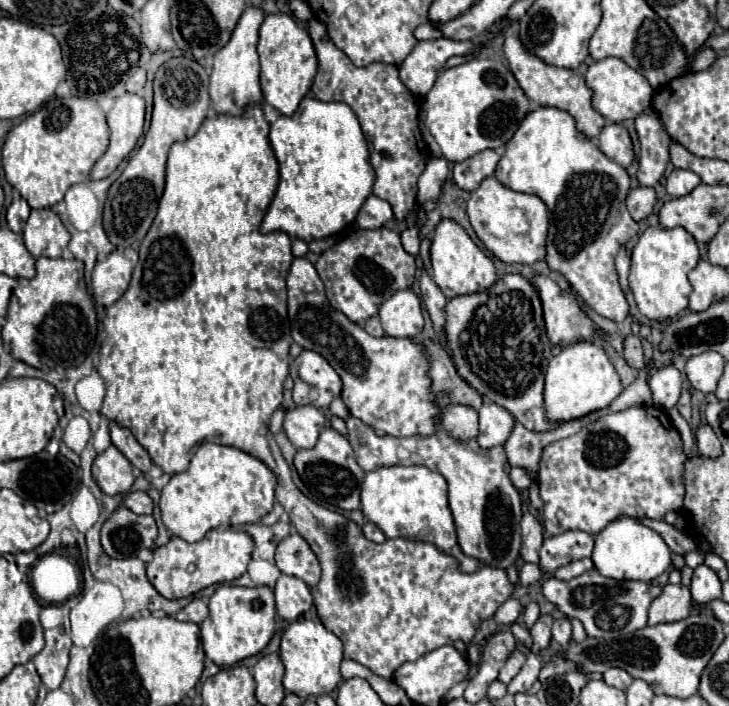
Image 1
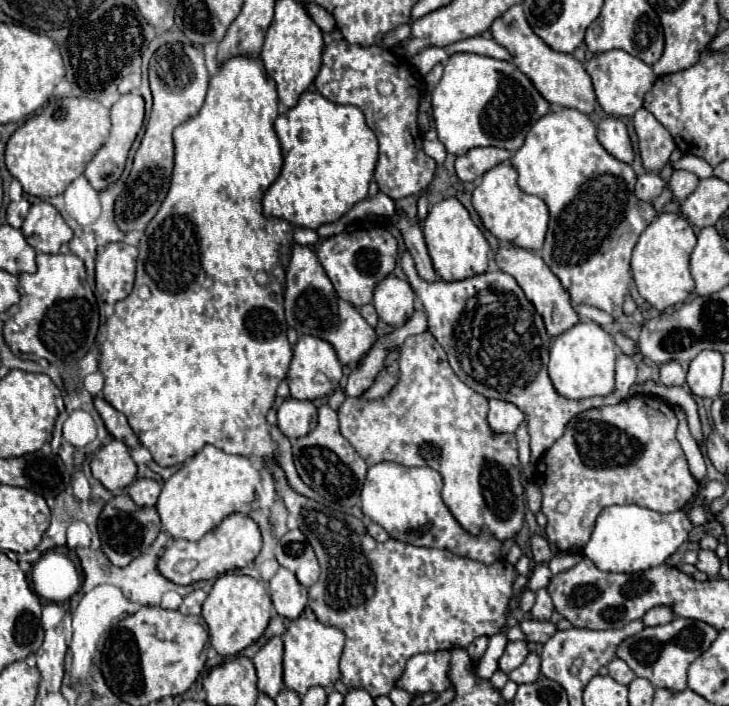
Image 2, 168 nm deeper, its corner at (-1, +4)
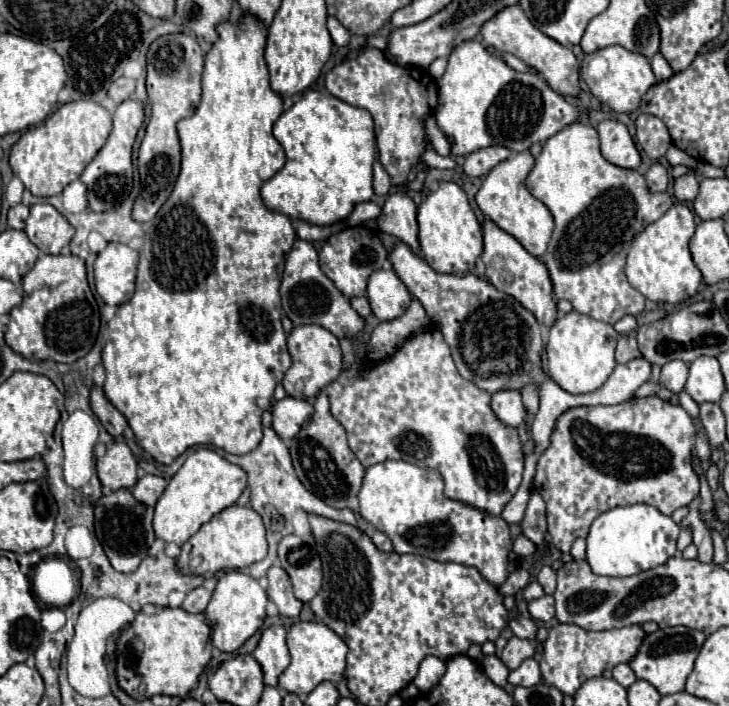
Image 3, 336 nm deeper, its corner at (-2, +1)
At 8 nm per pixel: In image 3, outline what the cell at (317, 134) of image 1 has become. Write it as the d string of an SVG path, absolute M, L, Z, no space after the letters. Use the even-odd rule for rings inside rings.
M308 89L274 123L274 137L286 151L286 165L262 185L262 201L270 211L312 225L334 225L344 221L354 205L372 199L376 143L374 121L366 109Z

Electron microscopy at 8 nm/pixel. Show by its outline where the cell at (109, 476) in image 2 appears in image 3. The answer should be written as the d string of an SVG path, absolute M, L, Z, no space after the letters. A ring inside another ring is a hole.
M114 441L108 445L106 455L96 461L96 471L100 483L110 491L130 489L138 481L136 457L124 441Z

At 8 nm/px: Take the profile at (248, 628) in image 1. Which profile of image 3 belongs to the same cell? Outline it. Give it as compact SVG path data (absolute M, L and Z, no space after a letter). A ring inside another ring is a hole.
M228 571L218 579L218 585L212 593L212 599L206 607L206 619L212 625L212 643L224 653L234 653L240 649L264 623L266 617L266 591L258 585L258 581L242 571Z

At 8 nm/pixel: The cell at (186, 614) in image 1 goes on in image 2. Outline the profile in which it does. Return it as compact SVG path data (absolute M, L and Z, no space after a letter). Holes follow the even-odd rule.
M193 590L189 596L185 596L179 612L181 614L195 614L195 616L201 614L201 606L203 606L205 598L207 598L207 594L203 590Z

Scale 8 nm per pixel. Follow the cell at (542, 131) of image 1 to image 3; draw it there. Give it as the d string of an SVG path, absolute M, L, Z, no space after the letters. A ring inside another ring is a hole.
M580 121L566 125L562 131L558 131L556 135L552 135L550 139L542 143L542 151L536 157L536 163L526 177L526 189L550 209L556 223L548 249L542 255L542 261L546 263L552 285L554 285L554 297L566 299L572 303L572 307L578 313L590 315L610 325L614 325L624 315L638 315L644 309L646 299L638 289L634 289L626 281L622 265L626 263L630 241L648 223L656 221L672 207L670 195L650 193L646 189L644 177L638 171L608 163L600 153L598 131L592 125L588 123L584 125Z

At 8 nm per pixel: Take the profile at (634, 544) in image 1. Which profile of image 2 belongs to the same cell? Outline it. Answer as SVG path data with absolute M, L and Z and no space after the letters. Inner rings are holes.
M635 504L609 506L597 516L595 530L583 548L583 556L593 560L593 564L605 572L641 572L663 564L687 540L691 530L693 526L683 510L659 514Z

